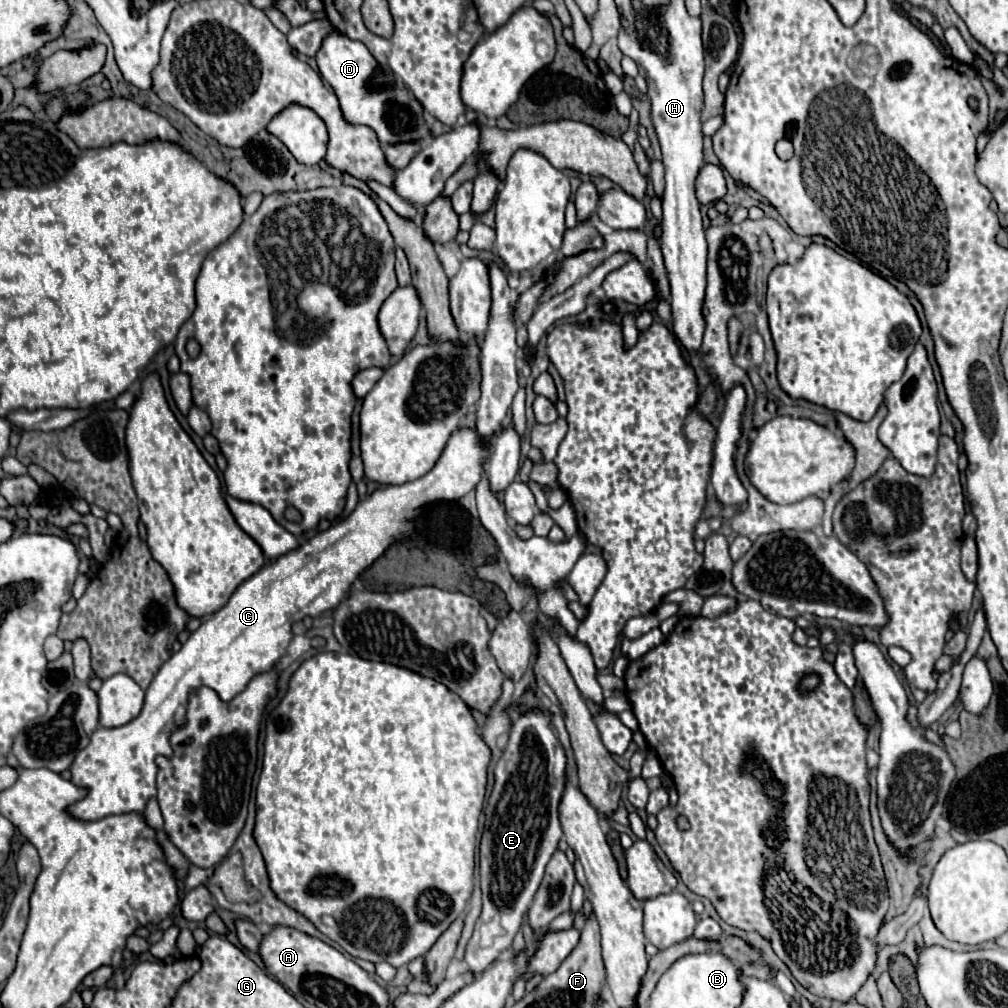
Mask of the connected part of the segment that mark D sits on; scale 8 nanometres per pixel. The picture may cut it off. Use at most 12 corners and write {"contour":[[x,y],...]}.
{"contour":[[326,36],[316,62],[348,124],[382,146],[432,136],[406,86],[372,86],[362,42]]}

